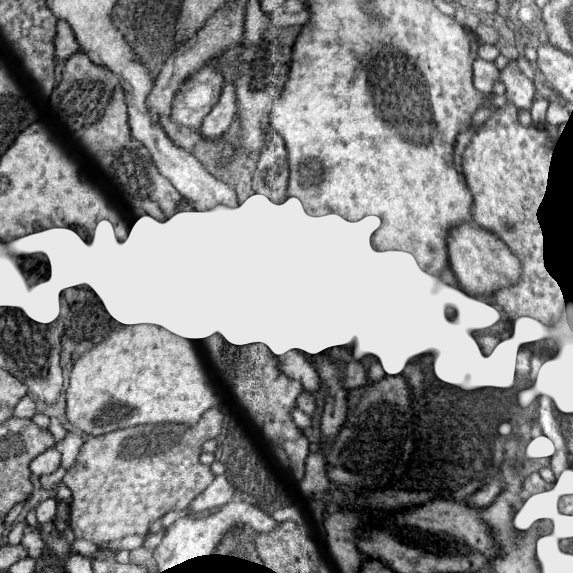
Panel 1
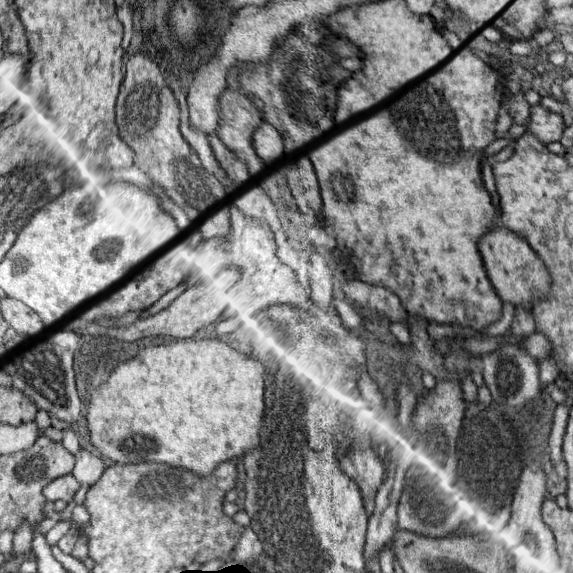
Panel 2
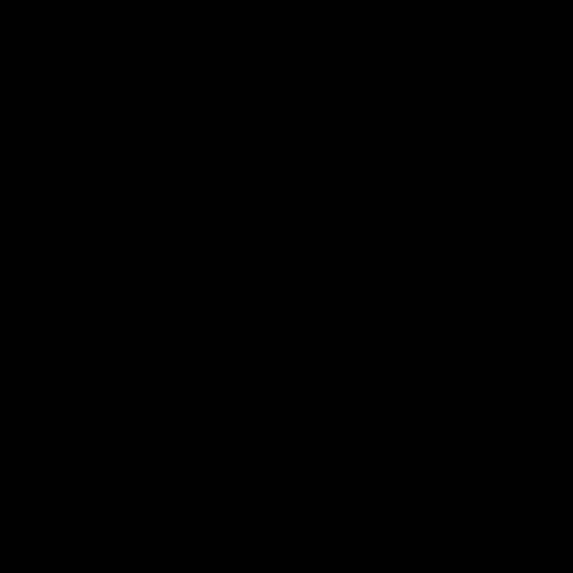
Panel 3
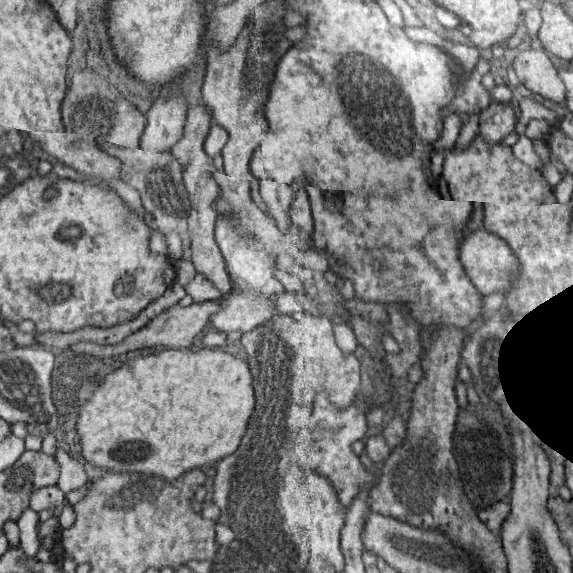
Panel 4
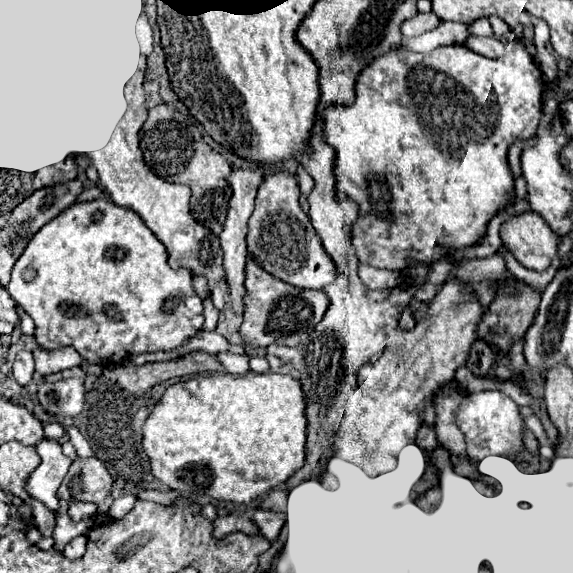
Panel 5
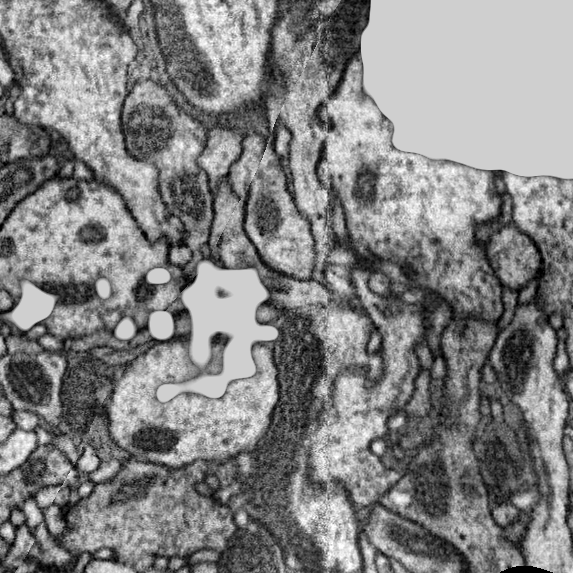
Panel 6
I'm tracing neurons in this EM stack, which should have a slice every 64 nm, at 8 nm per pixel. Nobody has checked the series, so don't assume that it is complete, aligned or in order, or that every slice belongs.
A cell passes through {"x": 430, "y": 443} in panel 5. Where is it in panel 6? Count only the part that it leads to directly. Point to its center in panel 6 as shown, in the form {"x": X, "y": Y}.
{"x": 398, "y": 422}

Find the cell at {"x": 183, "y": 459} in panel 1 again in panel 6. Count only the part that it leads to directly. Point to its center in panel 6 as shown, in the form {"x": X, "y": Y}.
{"x": 146, "y": 511}

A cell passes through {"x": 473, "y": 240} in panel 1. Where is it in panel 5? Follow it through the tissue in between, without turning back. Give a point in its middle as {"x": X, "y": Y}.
{"x": 529, "y": 240}

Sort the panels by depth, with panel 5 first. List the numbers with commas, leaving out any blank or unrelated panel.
5, 6, 4, 2, 1

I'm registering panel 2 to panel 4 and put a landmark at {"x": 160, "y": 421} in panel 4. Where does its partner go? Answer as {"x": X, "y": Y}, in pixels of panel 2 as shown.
{"x": 172, "y": 414}

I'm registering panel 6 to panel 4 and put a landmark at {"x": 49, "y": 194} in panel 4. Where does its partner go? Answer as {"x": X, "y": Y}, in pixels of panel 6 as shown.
{"x": 74, "y": 194}

